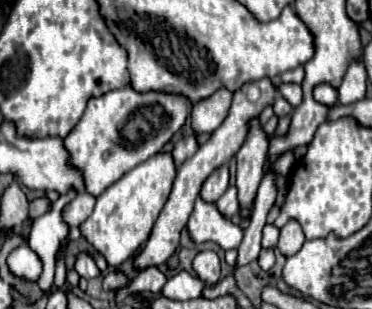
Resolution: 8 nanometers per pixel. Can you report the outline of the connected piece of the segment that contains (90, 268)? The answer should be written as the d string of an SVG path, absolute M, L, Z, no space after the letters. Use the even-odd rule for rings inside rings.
M81 253L77 256L74 263L74 269L79 276L90 280L100 275L100 270L96 266L94 260L85 253Z

